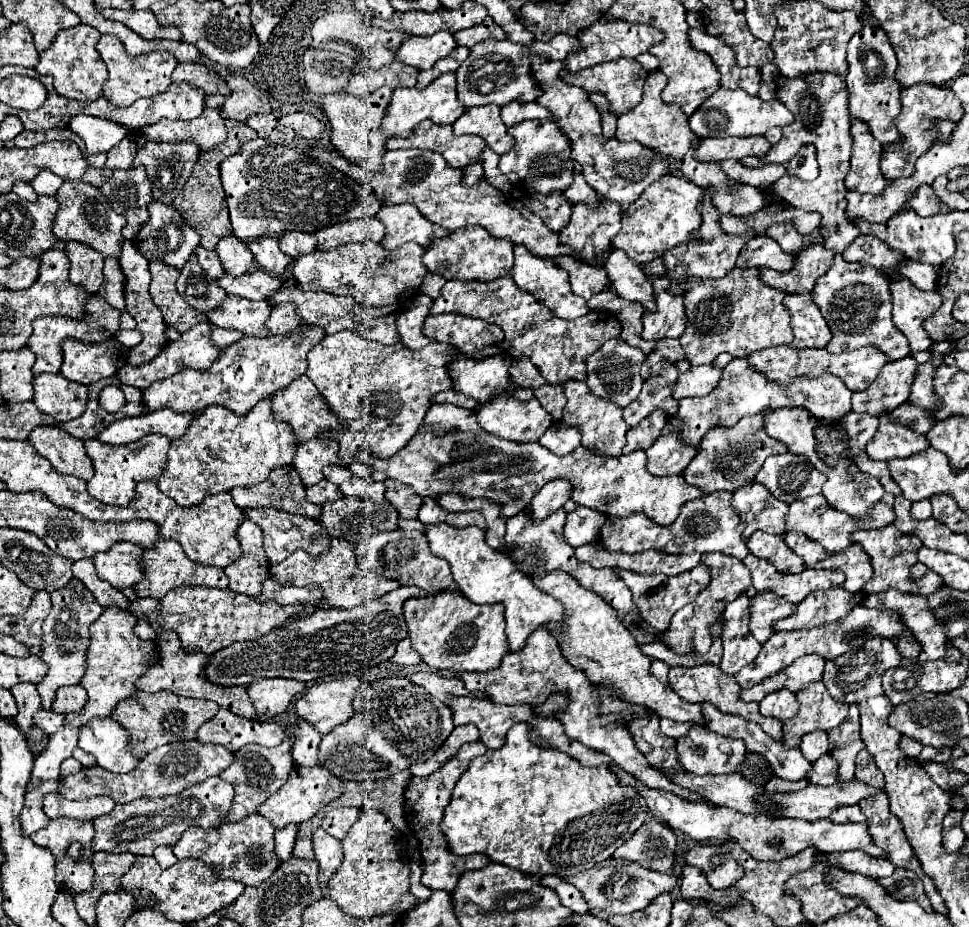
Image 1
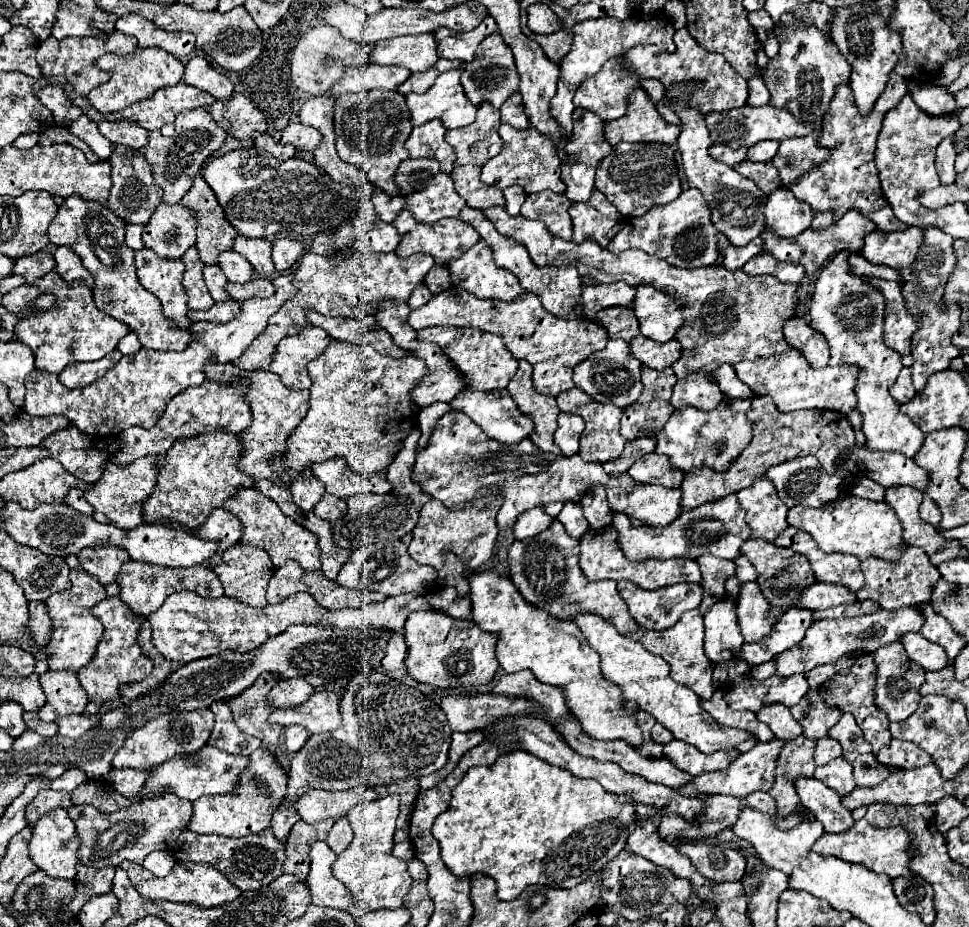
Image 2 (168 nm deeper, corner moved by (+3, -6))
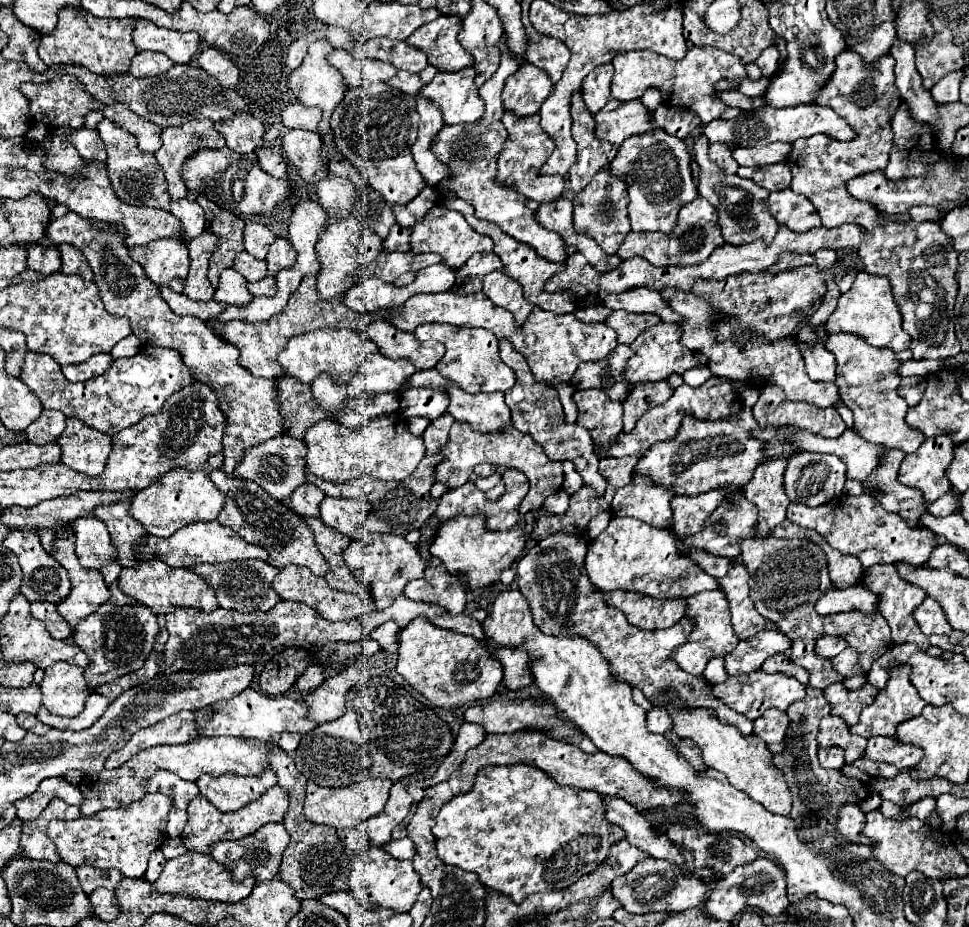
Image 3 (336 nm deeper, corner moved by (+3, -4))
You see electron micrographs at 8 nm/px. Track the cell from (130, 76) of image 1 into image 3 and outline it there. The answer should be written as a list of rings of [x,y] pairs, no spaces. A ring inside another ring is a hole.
[[[137,52],[137,56],[131,62],[129,74],[135,78],[159,76],[159,74],[167,72],[171,66],[173,66],[173,62],[161,52]]]

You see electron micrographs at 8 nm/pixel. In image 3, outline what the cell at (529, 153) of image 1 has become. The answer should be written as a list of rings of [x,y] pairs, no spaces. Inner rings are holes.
[[[505,112],[503,116],[503,124],[507,126],[509,138],[503,144],[503,152],[499,154],[499,172],[497,172],[497,180],[519,190],[521,194],[525,194],[529,200],[535,202],[549,202],[549,200],[557,200],[563,194],[565,188],[565,180],[561,176],[541,176],[539,168],[545,164],[545,160],[551,156],[551,152],[555,150],[553,140],[541,130],[539,126],[539,116],[533,114],[529,118],[519,118],[513,116],[513,112]]]

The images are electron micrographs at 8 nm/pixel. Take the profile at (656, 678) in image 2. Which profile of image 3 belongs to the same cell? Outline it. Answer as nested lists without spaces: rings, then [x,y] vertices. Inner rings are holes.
[[[667,702],[667,706],[663,706],[663,708],[669,712],[669,716],[675,722],[673,732],[677,732],[681,738],[693,740],[701,748],[703,762],[707,768],[723,772],[727,776],[729,784],[733,784],[737,790],[745,792],[749,798],[761,802],[769,812],[789,816],[789,812],[791,812],[789,786],[785,784],[783,772],[773,764],[773,754],[765,748],[765,742],[759,736],[749,734],[745,738],[743,734],[739,734],[737,728],[717,720],[713,710],[707,710],[707,708],[679,710],[671,702]]]

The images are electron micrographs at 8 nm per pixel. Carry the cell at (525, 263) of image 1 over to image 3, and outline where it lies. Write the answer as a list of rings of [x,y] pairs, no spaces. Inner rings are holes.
[[[461,198],[449,200],[447,208],[449,208],[449,210],[457,210],[457,212],[461,212],[461,214],[467,218],[469,226],[471,226],[475,232],[481,232],[481,234],[487,234],[487,236],[491,236],[491,238],[493,238],[493,242],[495,242],[493,252],[501,258],[501,262],[503,262],[503,266],[505,266],[507,276],[511,276],[513,280],[517,280],[517,282],[523,286],[525,298],[529,302],[543,310],[551,310],[551,312],[559,312],[559,314],[565,314],[565,312],[575,312],[577,304],[575,304],[575,300],[573,300],[571,292],[548,293],[543,290],[545,282],[547,282],[553,274],[561,272],[561,270],[565,268],[565,264],[549,262],[549,260],[541,258],[541,256],[537,256],[537,252],[533,252],[533,248],[529,248],[527,244],[521,244],[521,242],[517,242],[515,238],[511,238],[509,234],[501,232],[501,228],[497,228],[497,224],[493,224],[493,222],[485,222],[485,220],[477,220],[477,218],[473,216],[473,208],[471,208],[465,200],[461,200]]]

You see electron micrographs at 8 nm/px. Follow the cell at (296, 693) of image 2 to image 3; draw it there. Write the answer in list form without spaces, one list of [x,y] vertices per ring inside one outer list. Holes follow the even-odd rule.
[[[311,664],[305,668],[305,672],[299,676],[299,680],[295,682],[295,688],[301,690],[301,692],[307,692],[307,690],[315,690],[317,686],[321,686],[325,680],[325,674],[323,674],[323,668],[319,664]]]

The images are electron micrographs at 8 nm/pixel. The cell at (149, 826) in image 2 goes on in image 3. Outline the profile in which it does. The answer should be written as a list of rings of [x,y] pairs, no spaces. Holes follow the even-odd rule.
[[[145,794],[141,800],[135,800],[135,802],[127,804],[127,806],[117,808],[117,810],[101,810],[91,818],[81,816],[81,818],[71,820],[71,822],[67,822],[67,820],[51,820],[51,824],[47,826],[47,836],[55,842],[61,860],[65,864],[73,866],[73,868],[83,866],[83,864],[93,866],[93,868],[101,868],[101,870],[117,868],[127,878],[141,878],[145,874],[145,870],[147,870],[149,854],[153,850],[161,848],[161,844],[163,844],[163,840],[167,836],[165,820],[169,816],[171,806],[173,806],[171,798],[167,798],[163,794]]]

